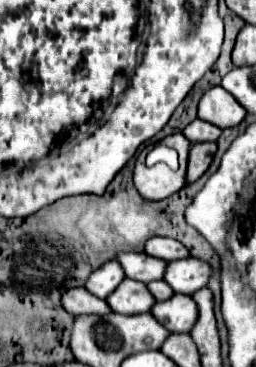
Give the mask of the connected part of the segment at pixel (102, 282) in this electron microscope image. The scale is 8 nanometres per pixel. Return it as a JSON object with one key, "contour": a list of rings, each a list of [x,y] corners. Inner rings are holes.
{"contour":[[[110,260],[92,272],[92,276],[86,282],[86,288],[98,298],[106,298],[108,294],[112,294],[112,290],[116,290],[116,286],[124,278],[126,278],[126,274],[124,274],[122,266],[116,260]]]}

